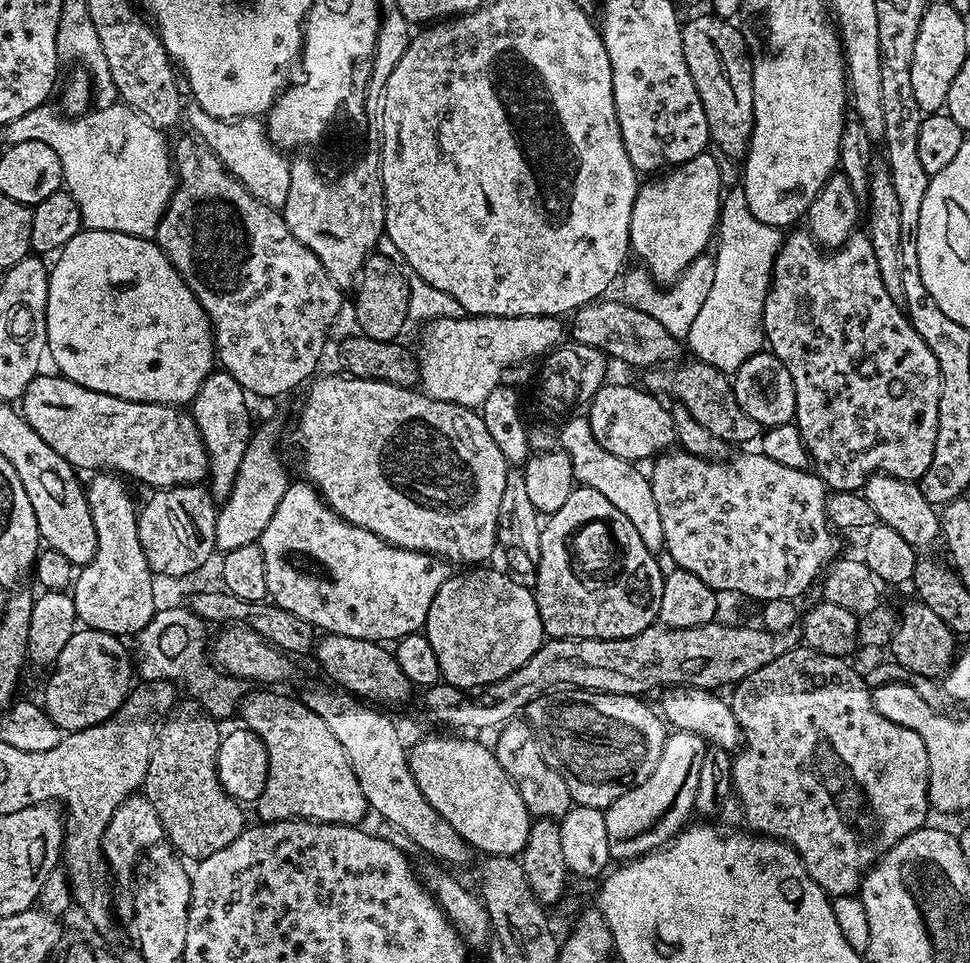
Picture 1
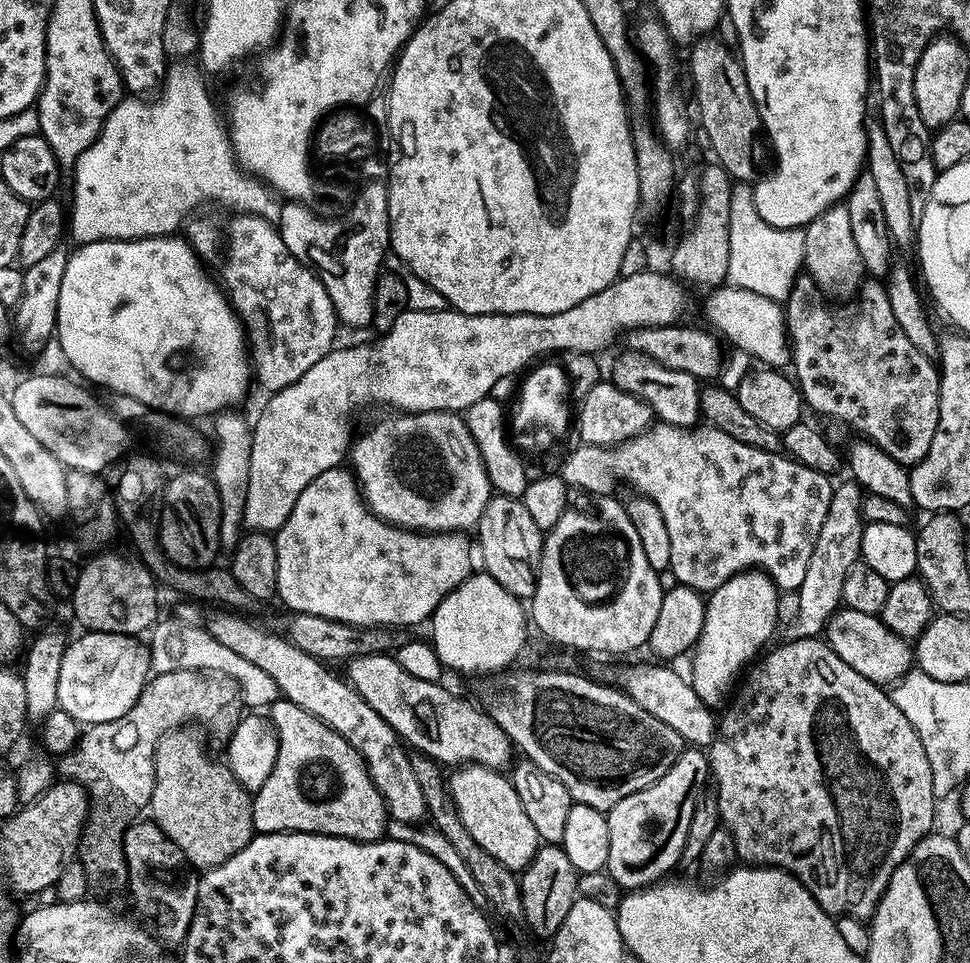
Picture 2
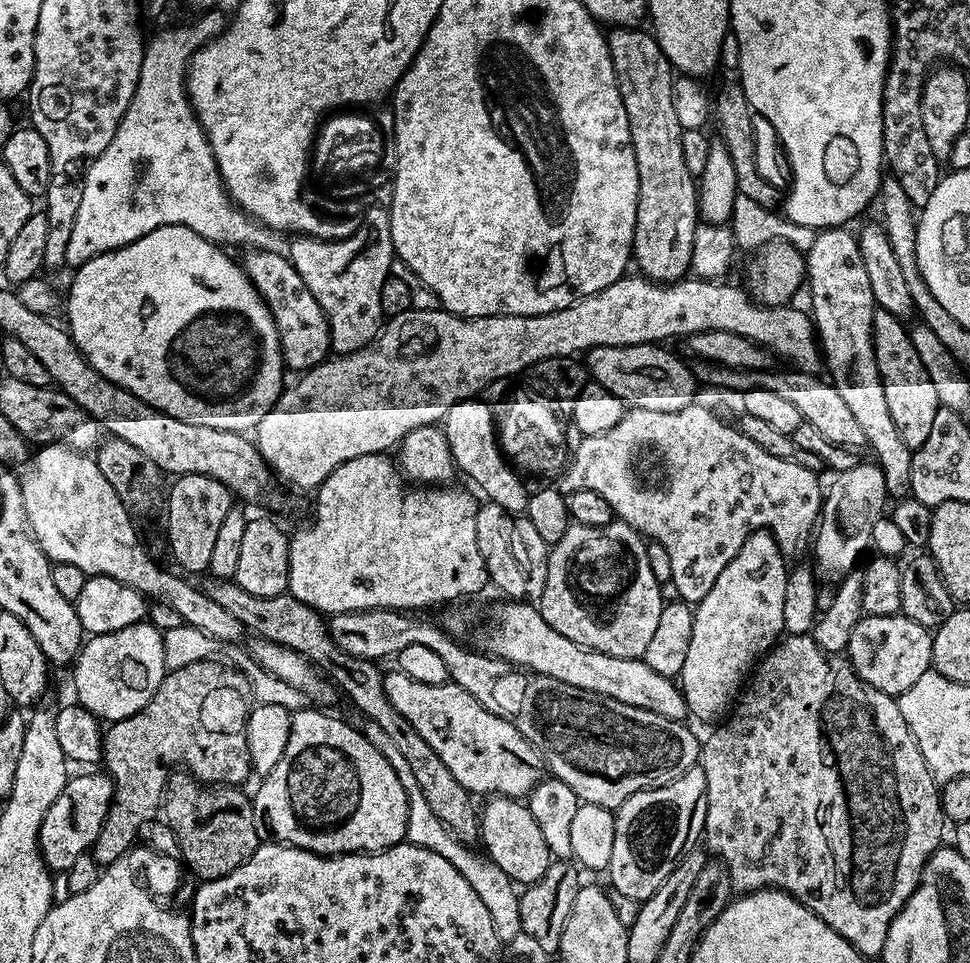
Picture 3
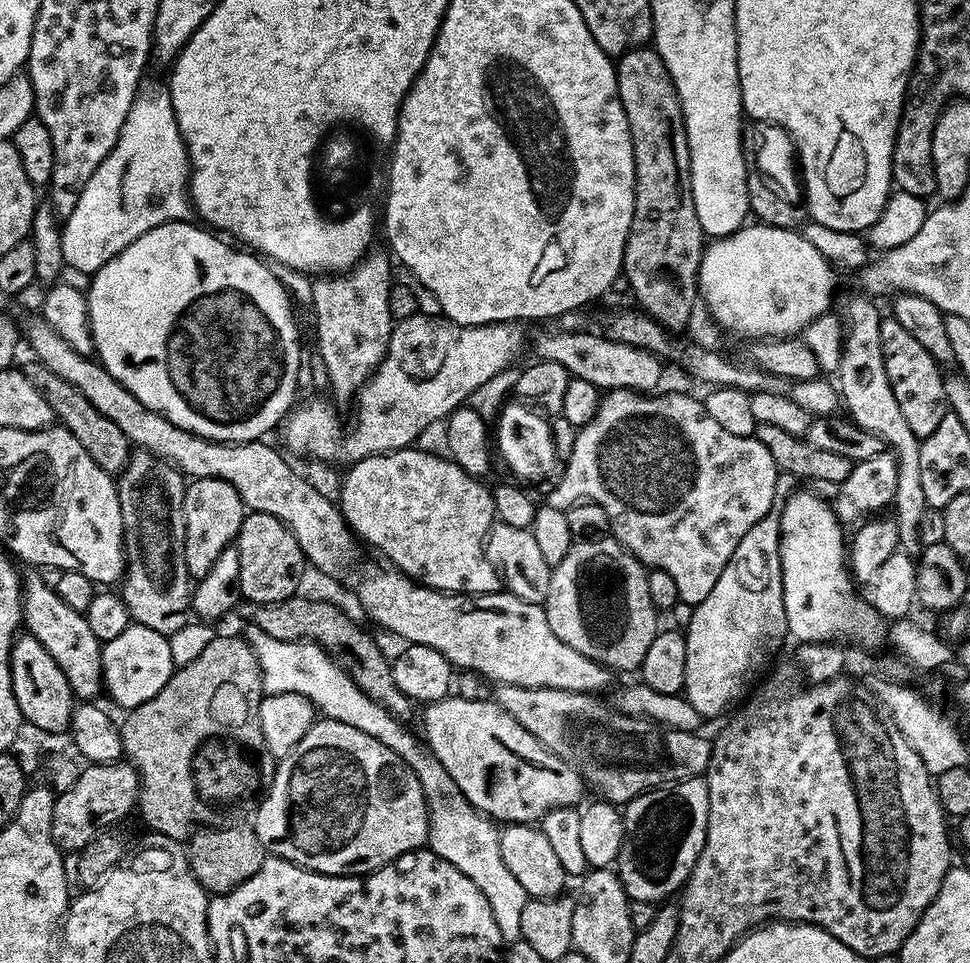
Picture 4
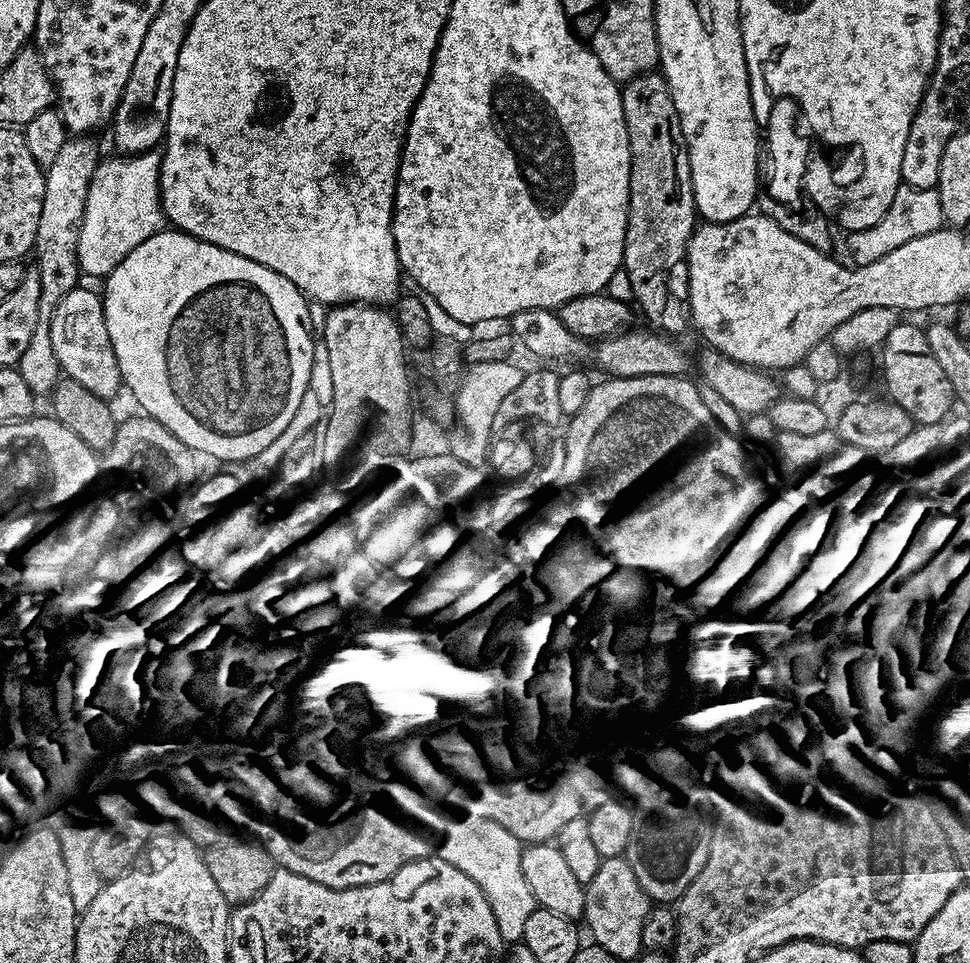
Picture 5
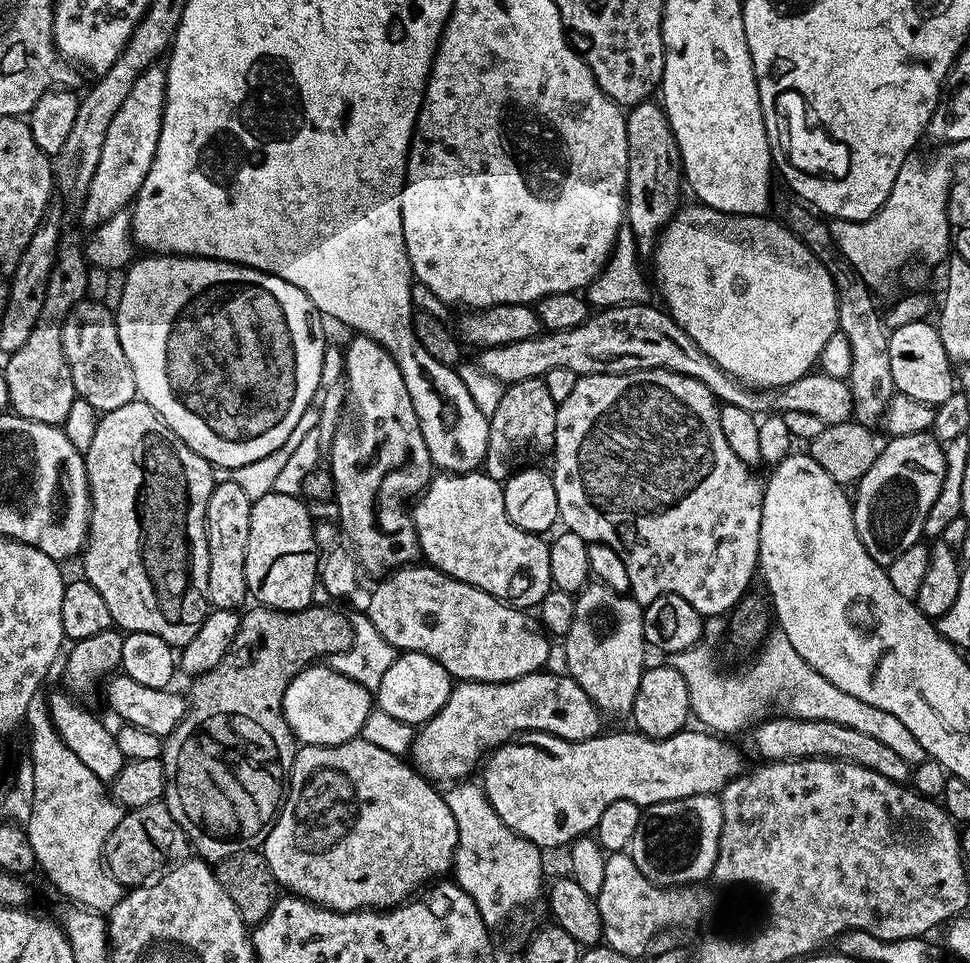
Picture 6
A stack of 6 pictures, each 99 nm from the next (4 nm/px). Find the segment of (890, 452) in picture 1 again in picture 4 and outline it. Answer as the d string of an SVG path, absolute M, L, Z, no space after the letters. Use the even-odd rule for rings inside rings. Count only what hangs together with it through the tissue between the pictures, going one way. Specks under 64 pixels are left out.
M881 319L880 333L882 334L882 354L886 362L886 378L890 378L894 398L898 398L898 407L902 409L910 430L914 430L914 434L921 438L934 434L934 430L938 430L938 422L942 422L942 418L949 415L950 412L944 389L945 373L942 371L941 365L932 357L930 350L925 350L897 320Z

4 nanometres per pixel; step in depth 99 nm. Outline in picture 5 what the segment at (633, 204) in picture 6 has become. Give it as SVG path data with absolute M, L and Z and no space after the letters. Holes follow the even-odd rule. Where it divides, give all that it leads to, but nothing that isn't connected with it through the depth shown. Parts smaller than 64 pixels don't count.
M653 70L642 76L635 76L622 88L622 106L630 138L630 190L628 191L628 216L626 238L623 244L622 270L630 280L633 301L642 310L651 327L665 335L678 339L680 346L691 349L692 323L687 303L674 296L668 278L670 272L685 259L687 245L693 228L698 224L698 213L694 202L692 175L688 147L682 134L678 110L674 110L674 98L659 71Z

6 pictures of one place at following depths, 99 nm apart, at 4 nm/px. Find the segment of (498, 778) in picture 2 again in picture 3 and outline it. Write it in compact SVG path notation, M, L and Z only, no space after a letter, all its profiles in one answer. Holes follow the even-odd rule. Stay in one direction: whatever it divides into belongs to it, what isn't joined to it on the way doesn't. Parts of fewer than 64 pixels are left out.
M493 796L483 805L479 813L480 838L486 849L488 859L495 862L503 872L517 885L527 886L540 880L548 867L554 862L552 851L546 846L546 838L542 838L542 830L538 830L538 822L534 822L534 814L530 814L527 803L511 796Z

